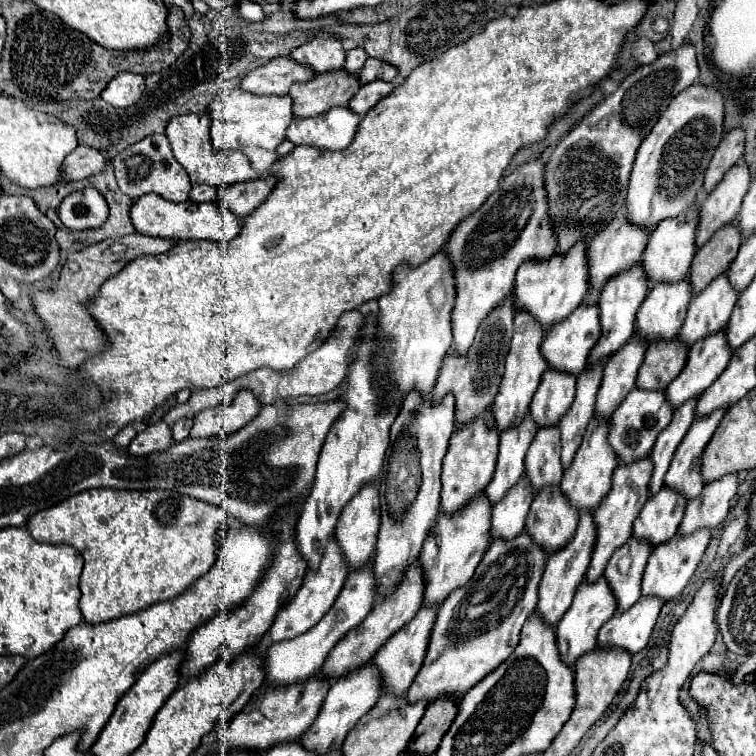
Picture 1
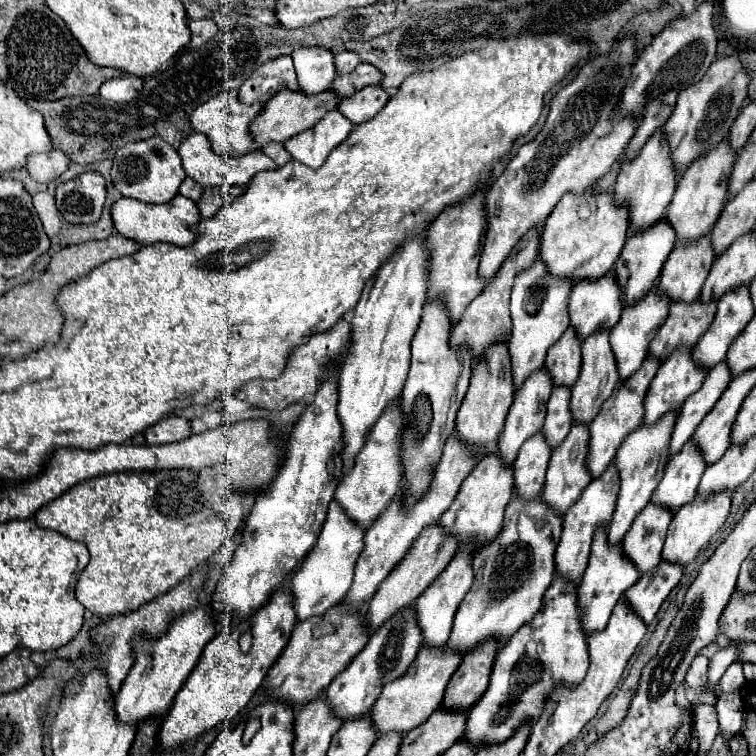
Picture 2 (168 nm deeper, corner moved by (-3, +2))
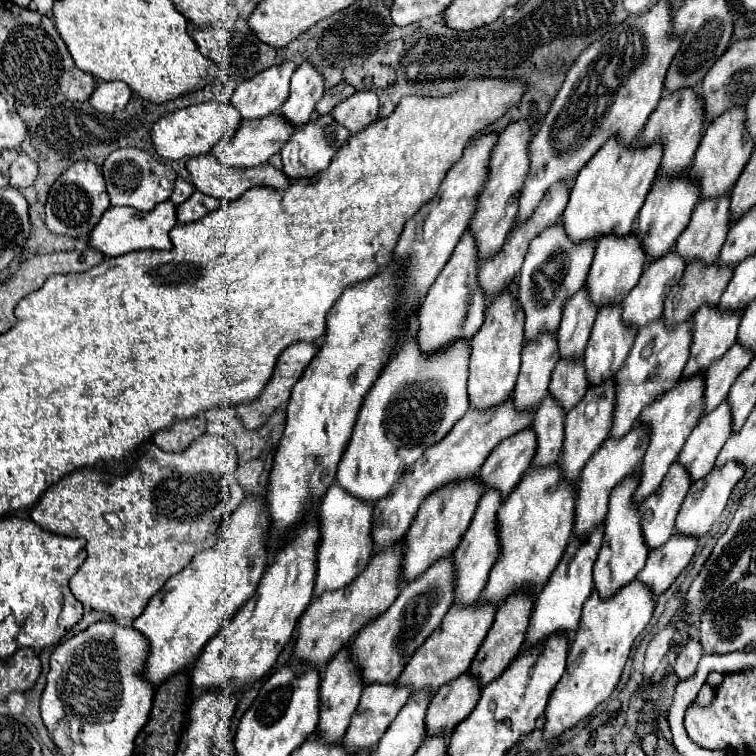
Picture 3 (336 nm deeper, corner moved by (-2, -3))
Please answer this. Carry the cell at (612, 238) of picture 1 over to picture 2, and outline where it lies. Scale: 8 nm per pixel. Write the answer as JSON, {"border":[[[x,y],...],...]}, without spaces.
{"border":[[[656,130],[656,134],[646,140],[646,146],[642,146],[642,150],[630,162],[622,162],[616,178],[614,198],[618,204],[630,206],[630,234],[644,230],[662,218],[668,204],[672,202],[676,182],[678,172],[672,162],[668,136],[662,130]]]}

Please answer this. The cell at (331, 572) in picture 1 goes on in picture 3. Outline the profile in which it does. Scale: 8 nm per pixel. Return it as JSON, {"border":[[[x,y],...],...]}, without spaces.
{"border":[[[337,483],[329,489],[329,495],[319,505],[319,543],[317,543],[317,577],[313,595],[319,597],[325,591],[337,591],[347,587],[357,575],[369,565],[369,523],[371,523],[373,507],[365,507],[365,503],[357,503],[351,495],[345,495]]]}

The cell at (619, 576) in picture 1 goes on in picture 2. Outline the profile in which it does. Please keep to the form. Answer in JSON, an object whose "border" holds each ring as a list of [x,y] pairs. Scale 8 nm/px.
{"border":[[[648,502],[638,518],[634,518],[634,526],[630,526],[630,530],[626,532],[622,546],[640,574],[656,570],[658,562],[662,560],[662,542],[666,540],[670,520],[670,510],[662,510],[662,506]]]}

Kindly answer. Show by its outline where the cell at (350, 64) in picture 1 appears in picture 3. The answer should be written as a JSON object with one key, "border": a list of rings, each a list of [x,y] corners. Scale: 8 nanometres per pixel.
{"border":[[[325,67],[321,73],[325,75],[325,87],[333,87],[343,81],[343,69],[339,67]]]}

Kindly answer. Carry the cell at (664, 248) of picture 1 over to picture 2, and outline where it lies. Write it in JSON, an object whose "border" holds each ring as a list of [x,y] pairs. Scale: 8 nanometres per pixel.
{"border":[[[724,138],[718,146],[714,146],[714,150],[710,150],[710,154],[704,154],[702,158],[694,160],[690,168],[680,176],[674,198],[666,214],[666,220],[674,226],[680,242],[694,242],[696,238],[708,234],[716,224],[728,198],[728,180],[730,180],[730,170],[734,168],[736,156],[738,154],[730,150],[730,142],[726,142]]]}

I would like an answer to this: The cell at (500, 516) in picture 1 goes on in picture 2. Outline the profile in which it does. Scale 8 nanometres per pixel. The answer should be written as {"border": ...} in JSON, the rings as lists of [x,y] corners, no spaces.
{"border":[[[542,432],[534,434],[534,438],[526,440],[522,444],[522,450],[518,452],[518,458],[514,460],[514,494],[532,500],[542,492],[544,478],[546,478],[546,466],[550,462],[550,446],[546,446],[546,438],[542,438]]]}

